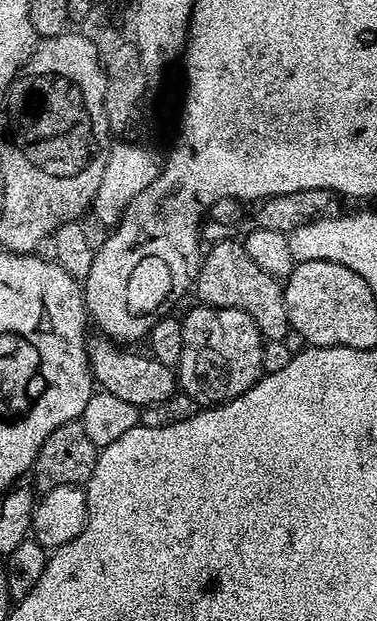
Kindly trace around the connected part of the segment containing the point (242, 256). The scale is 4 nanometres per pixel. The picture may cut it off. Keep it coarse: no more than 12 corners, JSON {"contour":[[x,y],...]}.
{"contour":[[240,241],[217,242],[197,267],[198,299],[239,308],[262,339],[291,327],[282,283]]}

